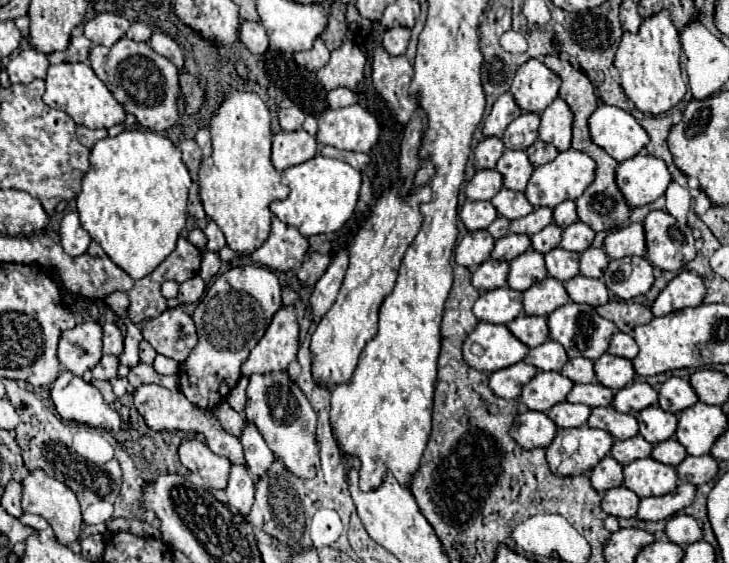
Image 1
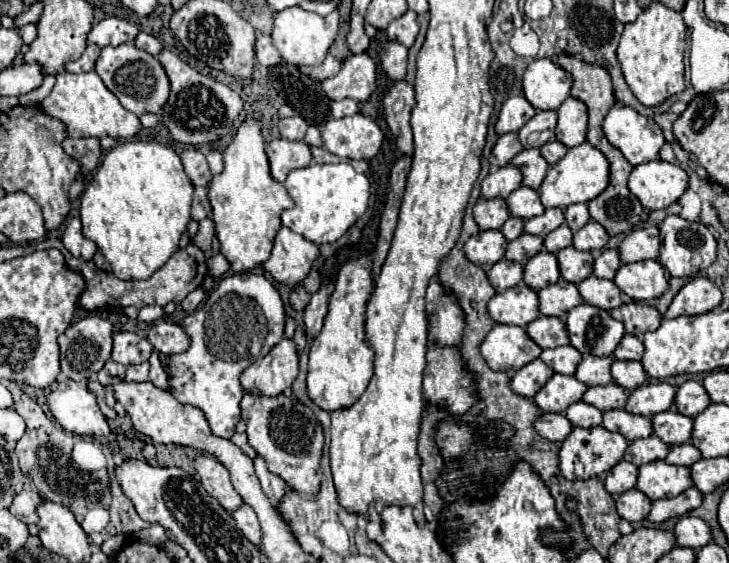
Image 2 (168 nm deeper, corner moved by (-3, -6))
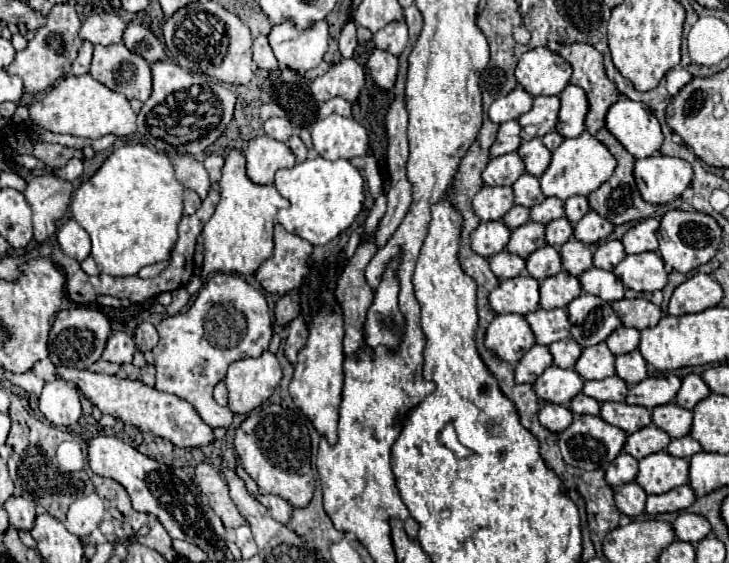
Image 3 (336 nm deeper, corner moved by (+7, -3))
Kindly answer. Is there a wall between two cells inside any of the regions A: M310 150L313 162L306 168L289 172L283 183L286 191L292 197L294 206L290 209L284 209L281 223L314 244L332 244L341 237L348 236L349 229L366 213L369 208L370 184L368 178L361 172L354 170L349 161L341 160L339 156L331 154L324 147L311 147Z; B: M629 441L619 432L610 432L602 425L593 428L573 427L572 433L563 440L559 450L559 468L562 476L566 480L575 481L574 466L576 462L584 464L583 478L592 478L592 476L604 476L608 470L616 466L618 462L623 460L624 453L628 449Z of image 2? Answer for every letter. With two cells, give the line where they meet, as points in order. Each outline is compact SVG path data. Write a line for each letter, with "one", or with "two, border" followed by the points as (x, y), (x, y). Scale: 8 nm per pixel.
A: two, border (342, 160), (326, 163), (313, 161)
B: one

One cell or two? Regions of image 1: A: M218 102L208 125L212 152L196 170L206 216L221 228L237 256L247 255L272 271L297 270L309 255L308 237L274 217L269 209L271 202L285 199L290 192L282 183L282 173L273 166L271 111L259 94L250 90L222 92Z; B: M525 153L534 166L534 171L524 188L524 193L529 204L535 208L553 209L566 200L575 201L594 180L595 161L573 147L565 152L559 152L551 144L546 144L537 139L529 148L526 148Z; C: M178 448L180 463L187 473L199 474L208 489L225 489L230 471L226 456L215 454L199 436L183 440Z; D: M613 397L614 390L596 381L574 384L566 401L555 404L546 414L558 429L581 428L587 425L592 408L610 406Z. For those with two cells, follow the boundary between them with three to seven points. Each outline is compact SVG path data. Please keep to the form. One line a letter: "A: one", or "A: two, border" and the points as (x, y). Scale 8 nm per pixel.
A: two, border (273, 216), (269, 225), (268, 235), (247, 255)
B: two, border (560, 153), (550, 161), (534, 167)
C: one
D: two, border (565, 401), (584, 403), (590, 409)

